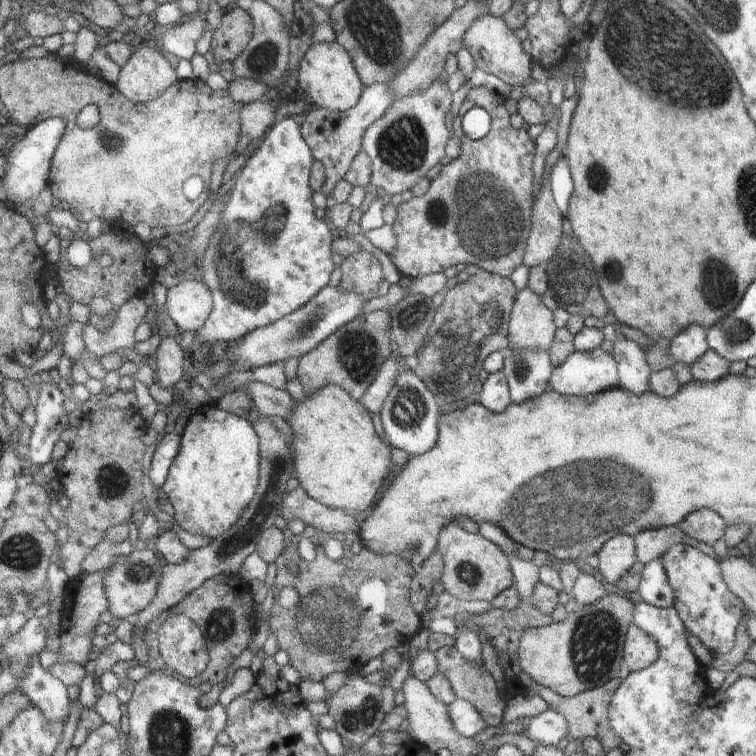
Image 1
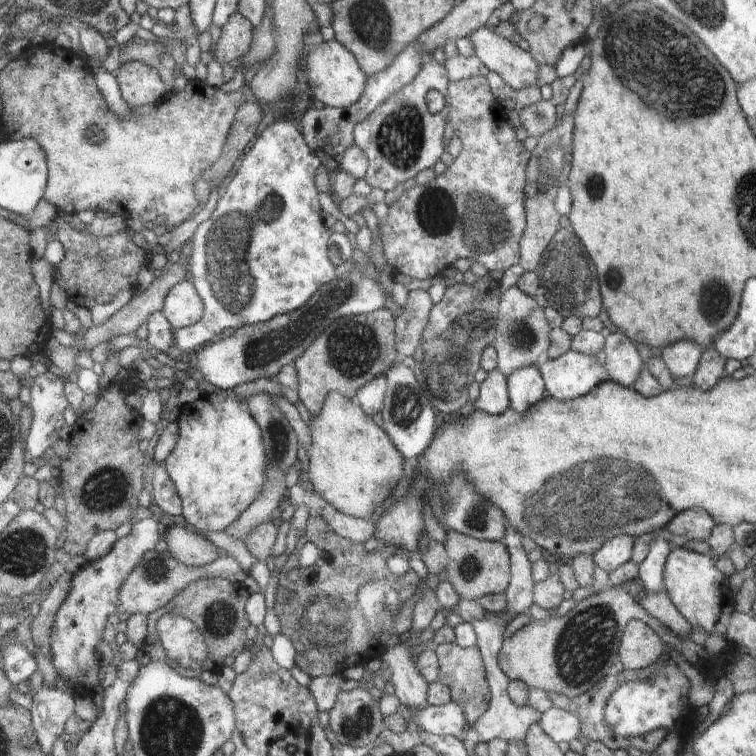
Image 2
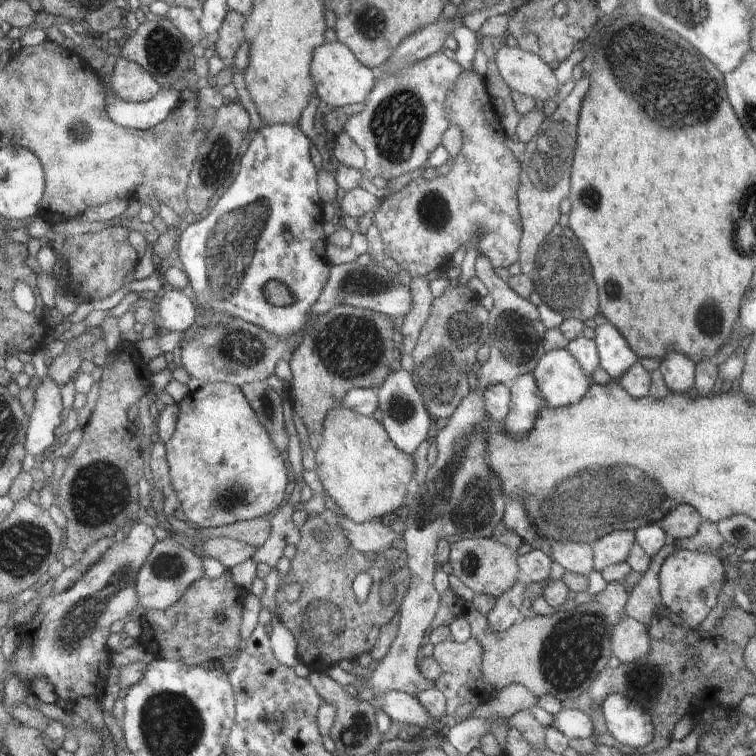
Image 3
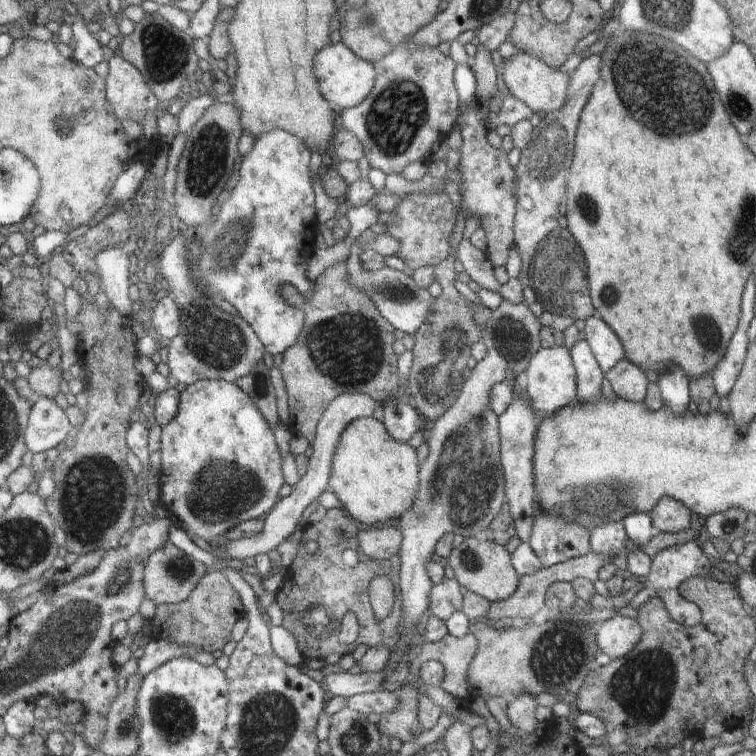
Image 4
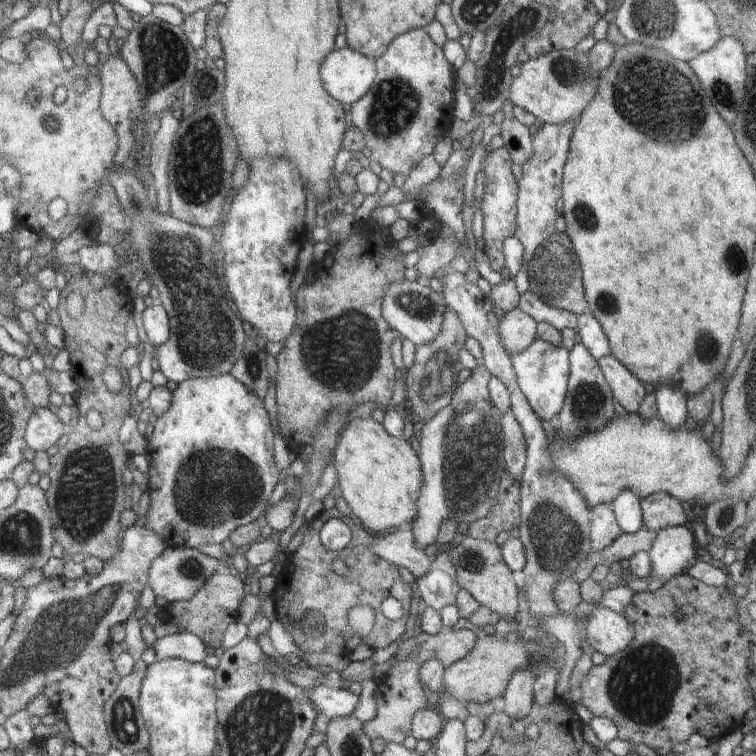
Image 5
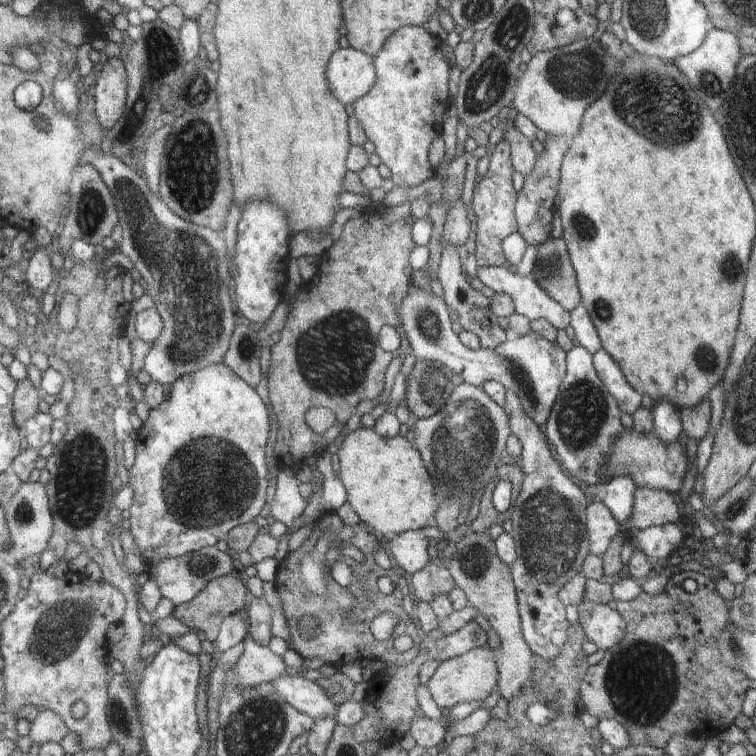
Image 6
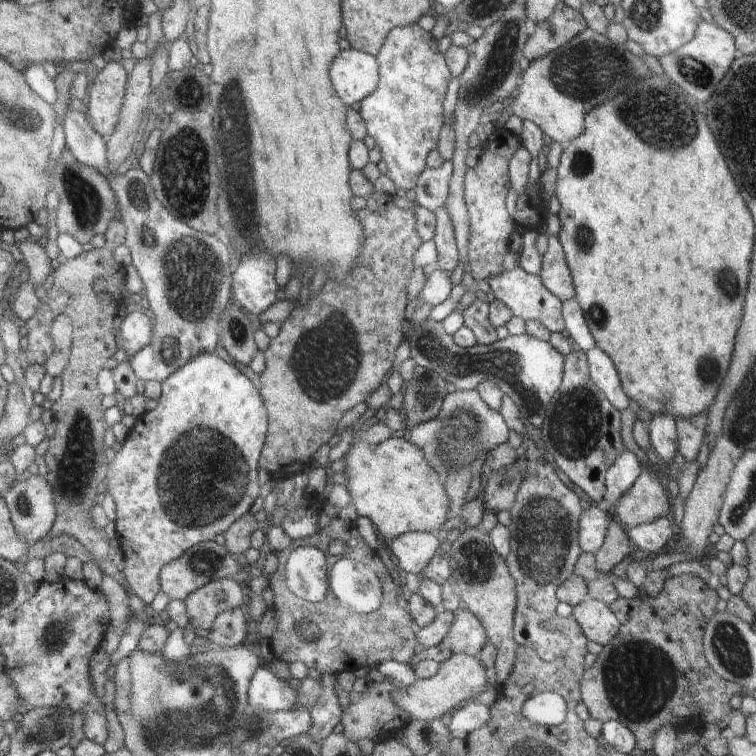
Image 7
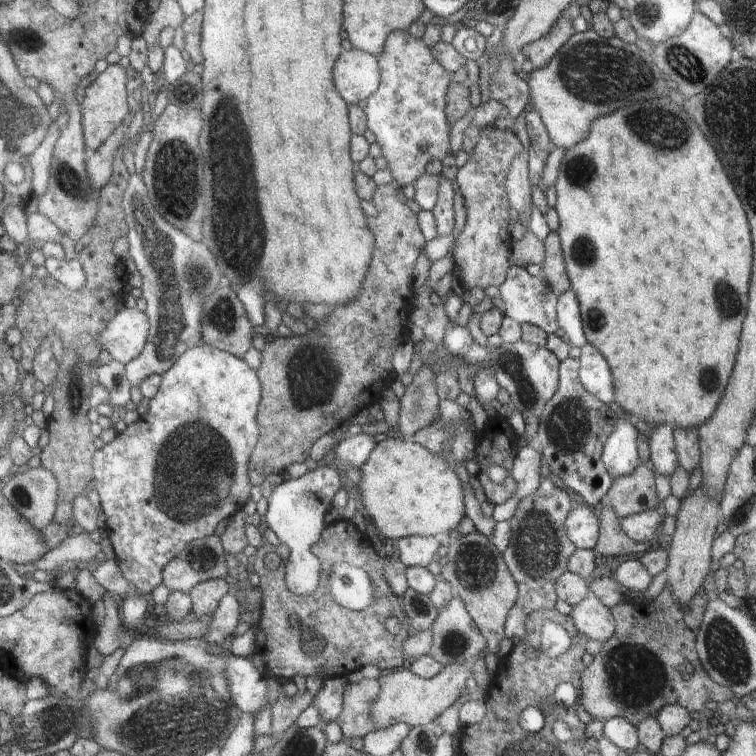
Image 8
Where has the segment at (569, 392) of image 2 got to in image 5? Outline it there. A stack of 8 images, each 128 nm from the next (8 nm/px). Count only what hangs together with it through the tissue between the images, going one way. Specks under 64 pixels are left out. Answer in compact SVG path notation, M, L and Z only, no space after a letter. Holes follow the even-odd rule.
M537 338L526 350L509 355L522 393L528 398L534 413L547 426L548 422L561 412L568 395L569 376L572 373L569 350L562 345L550 344L549 341Z

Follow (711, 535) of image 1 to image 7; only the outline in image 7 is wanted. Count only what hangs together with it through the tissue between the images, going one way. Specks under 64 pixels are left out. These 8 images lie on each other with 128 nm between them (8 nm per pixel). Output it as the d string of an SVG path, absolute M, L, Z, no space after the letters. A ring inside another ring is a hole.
M643 469L628 492L624 492L614 505L615 515L627 528L668 518L670 504L660 478Z

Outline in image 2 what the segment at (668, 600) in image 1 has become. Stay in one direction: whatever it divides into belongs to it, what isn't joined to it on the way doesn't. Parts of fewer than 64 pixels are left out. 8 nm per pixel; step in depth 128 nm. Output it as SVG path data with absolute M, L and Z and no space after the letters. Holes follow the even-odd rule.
M663 530L653 534L653 543L646 558L640 564L639 578L646 593L655 595L665 591L663 570L667 556L670 554L667 536Z

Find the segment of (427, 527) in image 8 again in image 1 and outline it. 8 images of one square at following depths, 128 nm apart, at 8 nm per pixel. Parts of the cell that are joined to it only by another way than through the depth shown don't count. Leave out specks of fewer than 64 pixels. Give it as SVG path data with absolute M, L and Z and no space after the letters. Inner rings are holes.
M329 384L316 391L313 396L308 395L303 401L295 400L292 414L287 422L294 433L292 449L294 450L293 465L299 484L306 494L323 505L344 509L347 512L366 512L374 492L380 486L382 476L390 466L390 447L378 438L374 432L374 424L370 414L351 397L345 389Z

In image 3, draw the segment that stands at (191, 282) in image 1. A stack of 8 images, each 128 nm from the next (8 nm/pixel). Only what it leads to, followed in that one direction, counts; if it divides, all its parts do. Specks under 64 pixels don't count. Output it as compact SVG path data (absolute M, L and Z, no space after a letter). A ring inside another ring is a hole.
M167 288L154 302L156 324L163 332L188 333L195 324L196 307L192 294Z

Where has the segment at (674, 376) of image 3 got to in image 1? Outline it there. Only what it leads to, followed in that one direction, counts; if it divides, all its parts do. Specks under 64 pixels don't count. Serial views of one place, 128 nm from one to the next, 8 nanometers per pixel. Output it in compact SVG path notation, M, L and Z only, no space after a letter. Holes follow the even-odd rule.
M694 326L674 336L669 349L675 362L683 362L690 366L697 358L700 358L709 349L707 335L708 330Z

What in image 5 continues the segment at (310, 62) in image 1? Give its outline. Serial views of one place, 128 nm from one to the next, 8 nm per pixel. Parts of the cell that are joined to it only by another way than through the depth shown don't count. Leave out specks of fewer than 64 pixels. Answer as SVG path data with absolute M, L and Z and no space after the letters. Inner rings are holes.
M347 46L334 52L322 68L330 96L348 107L367 95L376 82L376 61Z

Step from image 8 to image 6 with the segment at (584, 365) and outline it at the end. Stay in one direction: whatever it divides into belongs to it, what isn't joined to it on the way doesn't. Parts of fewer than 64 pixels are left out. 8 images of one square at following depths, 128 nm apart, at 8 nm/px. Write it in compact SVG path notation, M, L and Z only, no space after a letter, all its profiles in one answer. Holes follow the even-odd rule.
M604 350L594 352L592 362L598 378L616 400L619 410L634 415L641 408L642 396L624 378L625 374L618 368L619 365Z

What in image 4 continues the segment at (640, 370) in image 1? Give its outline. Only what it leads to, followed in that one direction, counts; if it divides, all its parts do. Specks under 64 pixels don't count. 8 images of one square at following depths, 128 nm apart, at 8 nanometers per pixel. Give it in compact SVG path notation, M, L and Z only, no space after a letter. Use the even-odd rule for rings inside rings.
M600 316L587 319L584 332L586 332L585 341L603 373L625 359L620 340L614 336L612 328Z

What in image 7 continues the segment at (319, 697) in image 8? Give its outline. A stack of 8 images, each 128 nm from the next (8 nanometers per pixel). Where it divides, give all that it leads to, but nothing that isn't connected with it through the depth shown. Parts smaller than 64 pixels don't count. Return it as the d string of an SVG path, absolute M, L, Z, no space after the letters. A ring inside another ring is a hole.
M324 672L321 676L322 694L316 704L310 708L313 714L313 728L310 736L318 743L322 743L330 734L334 733L336 725L341 723L342 707L334 690L337 675L334 672Z

